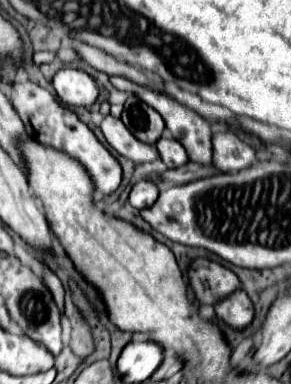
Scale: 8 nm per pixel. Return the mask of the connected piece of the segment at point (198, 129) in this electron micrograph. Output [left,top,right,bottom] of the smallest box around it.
[110,77,212,167]

